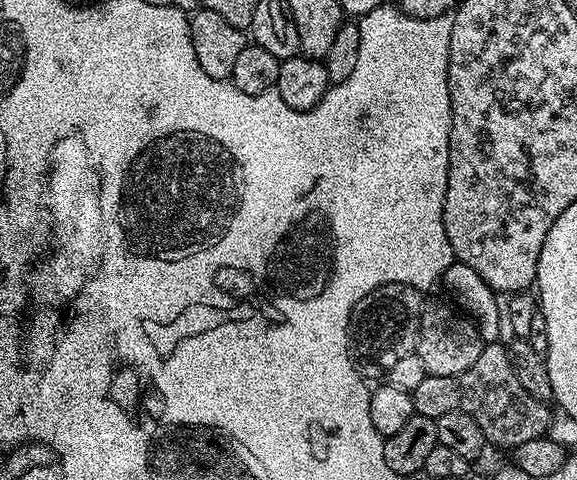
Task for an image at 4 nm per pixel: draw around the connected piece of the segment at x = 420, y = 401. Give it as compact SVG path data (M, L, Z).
M501 343L486 344L481 350L479 359L475 359L475 363L471 363L471 367L467 367L467 371L463 371L458 377L426 375L423 383L419 383L419 387L415 387L412 394L413 411L416 416L436 419L439 415L447 415L447 411L458 409L471 415L471 419L475 419L475 423L479 423L486 442L490 446L498 445L499 448L506 449L506 451L512 451L518 445L527 443L536 437L544 437L550 432L548 409L550 406L544 401L536 401L527 391L523 391L522 384L518 382L515 372L512 370L509 350L504 344L501 346Z

